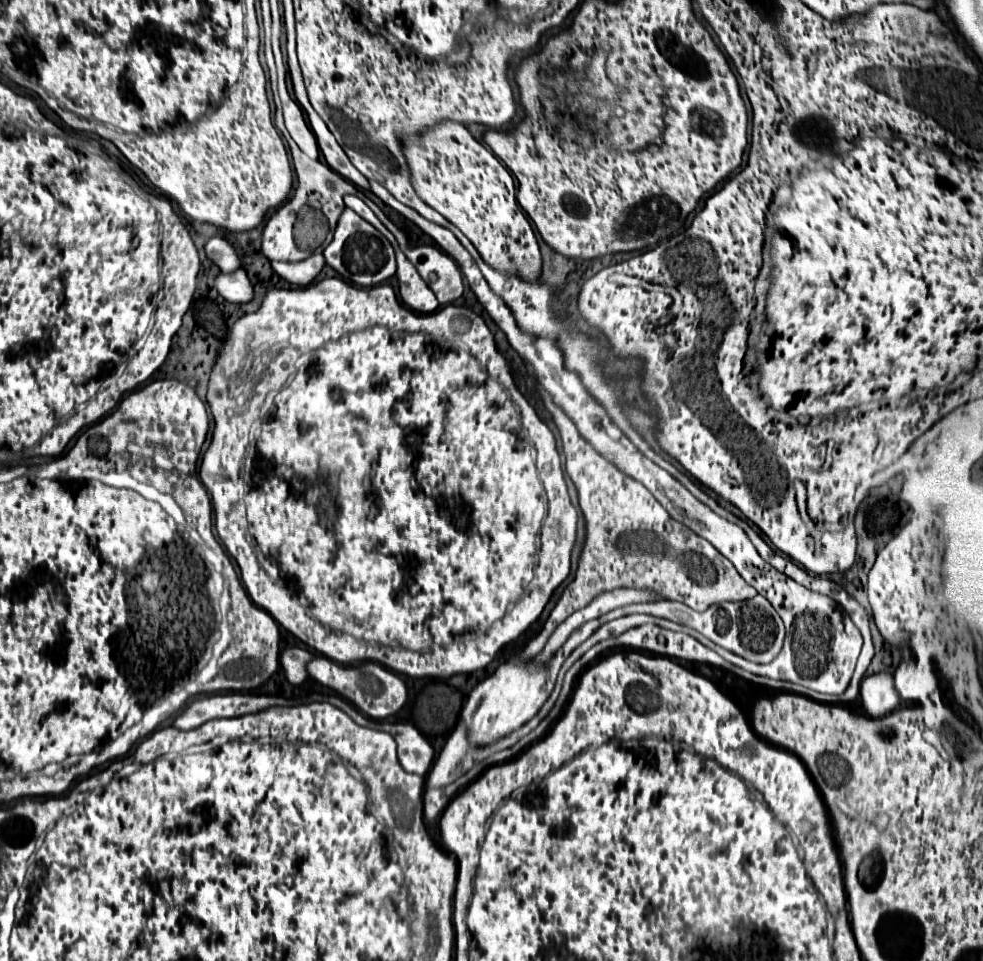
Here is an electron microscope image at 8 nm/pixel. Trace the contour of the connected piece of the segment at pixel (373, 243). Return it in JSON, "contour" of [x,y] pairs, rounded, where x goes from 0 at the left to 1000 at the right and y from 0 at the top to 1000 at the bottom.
{"contour":[[[357,216],[349,219],[341,246],[339,246],[339,252],[331,258],[329,264],[331,264],[333,275],[337,279],[341,279],[349,291],[363,296],[363,298],[381,298],[381,296],[398,289],[404,281],[402,262],[400,262],[400,256],[396,254],[396,250],[384,237],[379,237],[375,231],[371,231],[367,225],[363,225]]]}

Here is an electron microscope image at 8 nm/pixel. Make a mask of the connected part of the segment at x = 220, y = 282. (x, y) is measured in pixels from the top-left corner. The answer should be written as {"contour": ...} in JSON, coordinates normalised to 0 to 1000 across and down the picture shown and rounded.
{"contour":[[[239,281],[235,285],[225,283],[219,291],[219,298],[223,302],[223,306],[239,316],[249,316],[257,310],[257,298],[249,285],[249,281]]]}

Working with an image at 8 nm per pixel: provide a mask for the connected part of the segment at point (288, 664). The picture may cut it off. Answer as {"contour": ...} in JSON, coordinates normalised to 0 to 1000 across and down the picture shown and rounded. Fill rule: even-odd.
{"contour":[[[292,674],[286,681],[286,695],[296,712],[308,712],[314,706],[312,689],[316,689],[316,685],[320,685],[320,681],[306,674]]]}

